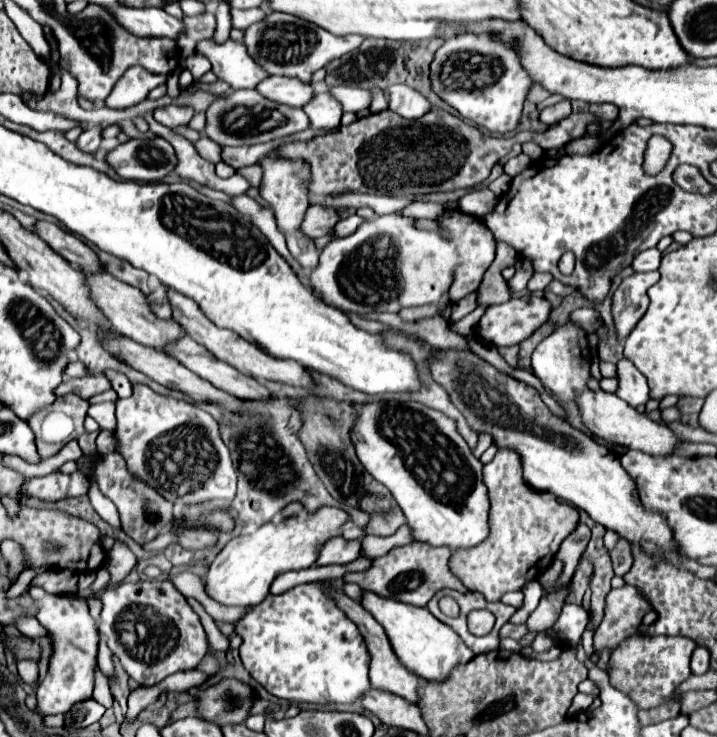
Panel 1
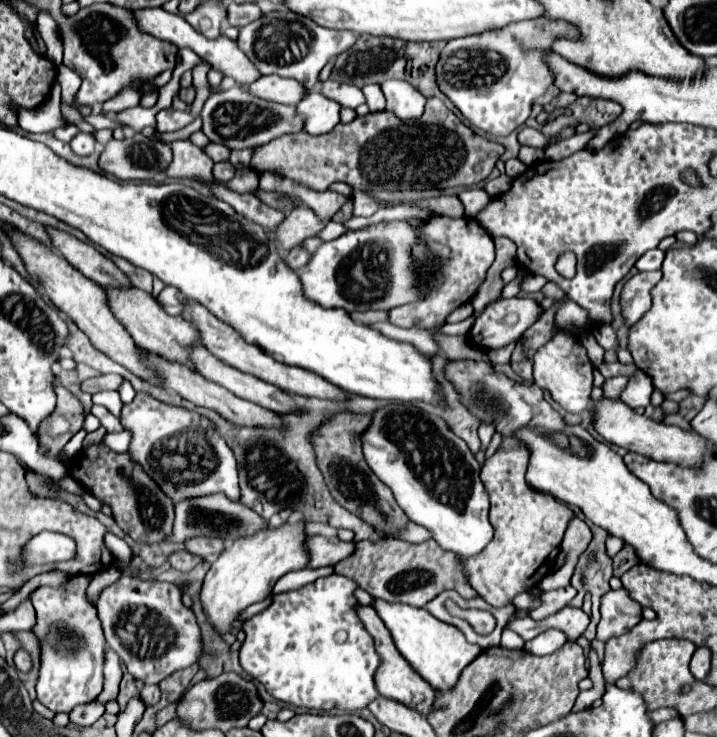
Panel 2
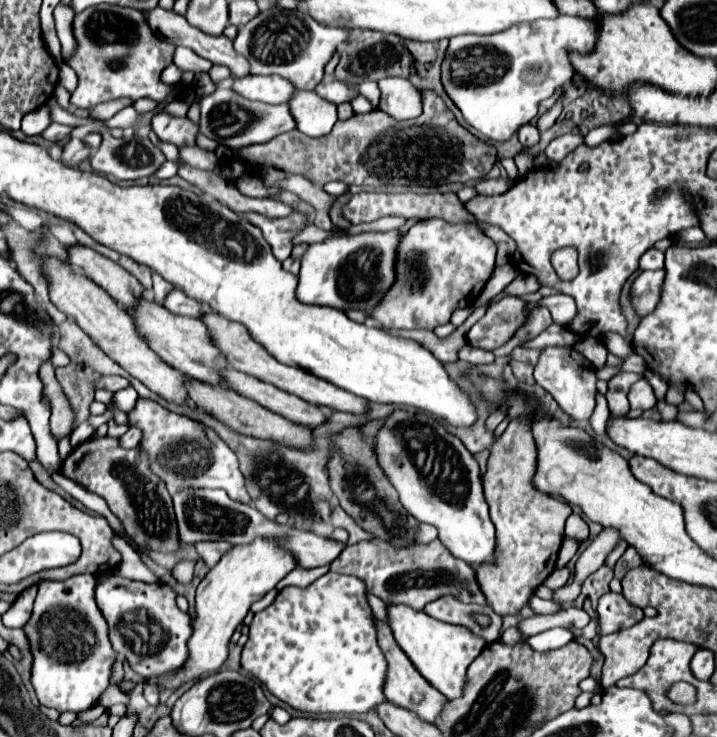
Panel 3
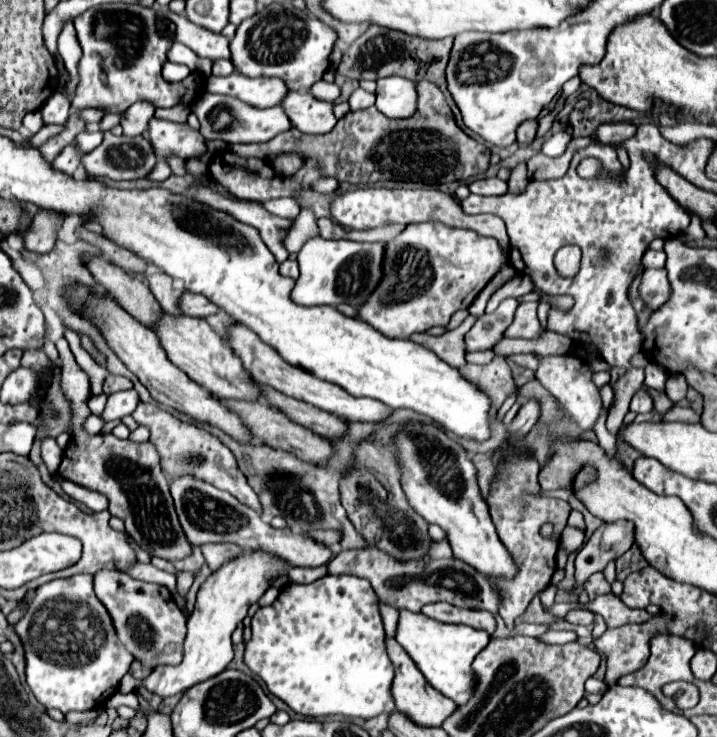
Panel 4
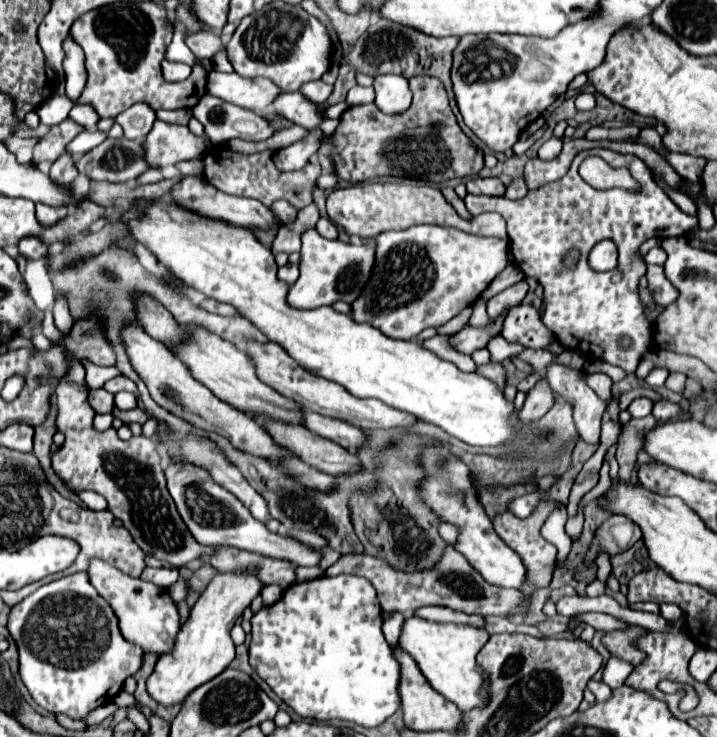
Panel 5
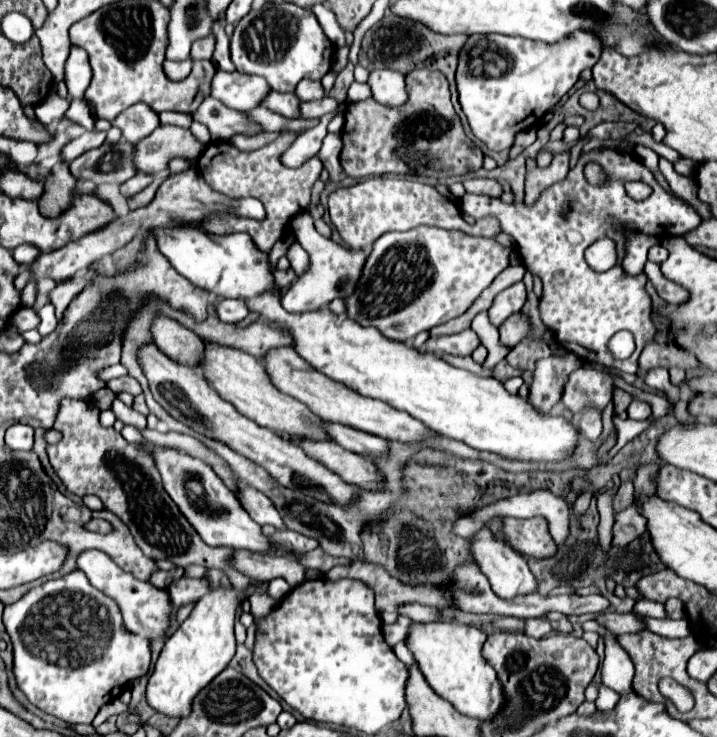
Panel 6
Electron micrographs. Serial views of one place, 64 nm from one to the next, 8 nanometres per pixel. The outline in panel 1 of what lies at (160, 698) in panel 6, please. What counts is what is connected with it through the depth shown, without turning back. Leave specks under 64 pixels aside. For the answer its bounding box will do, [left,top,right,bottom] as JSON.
[206,506,348,606]

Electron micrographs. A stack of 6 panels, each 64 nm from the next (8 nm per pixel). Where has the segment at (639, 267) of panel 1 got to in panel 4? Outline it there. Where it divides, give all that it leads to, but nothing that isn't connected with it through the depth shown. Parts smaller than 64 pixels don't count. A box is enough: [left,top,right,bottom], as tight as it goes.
[642,250,666,268]

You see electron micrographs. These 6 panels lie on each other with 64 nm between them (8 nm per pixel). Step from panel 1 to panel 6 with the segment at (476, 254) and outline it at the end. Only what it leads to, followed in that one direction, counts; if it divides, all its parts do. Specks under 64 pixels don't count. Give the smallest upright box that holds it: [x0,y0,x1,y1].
[346,226,512,342]

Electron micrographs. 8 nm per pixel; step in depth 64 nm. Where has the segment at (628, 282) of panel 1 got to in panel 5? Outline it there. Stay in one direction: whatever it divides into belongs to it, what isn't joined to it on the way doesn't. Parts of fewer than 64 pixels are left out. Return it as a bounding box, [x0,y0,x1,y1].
[646,264,678,306]

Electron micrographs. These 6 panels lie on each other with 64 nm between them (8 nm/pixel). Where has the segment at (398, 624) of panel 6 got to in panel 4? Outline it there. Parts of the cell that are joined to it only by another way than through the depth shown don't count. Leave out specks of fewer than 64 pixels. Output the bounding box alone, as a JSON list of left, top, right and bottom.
[378,602,398,636]

